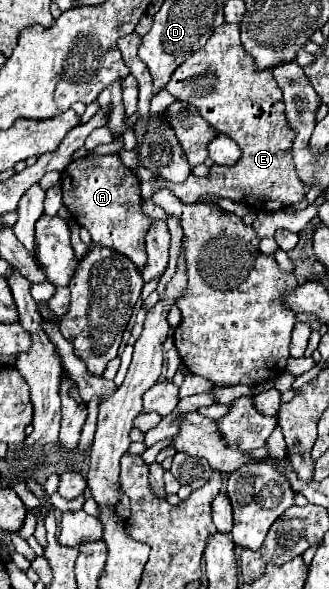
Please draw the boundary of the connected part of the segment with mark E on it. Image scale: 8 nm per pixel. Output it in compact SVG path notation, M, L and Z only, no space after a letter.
M221 24L213 36L207 40L207 44L191 54L171 76L167 84L167 92L175 96L175 100L189 102L201 110L201 116L217 130L225 132L229 138L233 138L241 148L241 158L235 166L211 166L209 176L195 178L193 174L185 180L185 184L169 184L163 182L163 186L171 188L177 198L185 204L193 204L201 200L203 196L217 196L217 198L229 198L233 202L247 204L249 208L257 212L277 212L283 208L289 208L293 204L299 204L303 200L303 184L297 180L293 156L289 152L293 144L293 130L287 124L285 112L283 112L283 100L281 100L281 88L277 88L277 82L273 80L271 72L253 72L253 60L245 54L241 40L239 40L239 26L237 24Z

